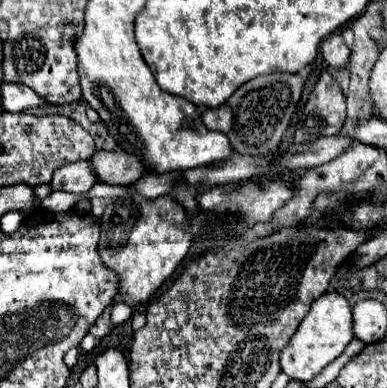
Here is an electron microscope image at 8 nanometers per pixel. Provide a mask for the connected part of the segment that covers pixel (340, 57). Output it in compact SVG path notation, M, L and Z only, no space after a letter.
M332 33L330 37L326 37L320 49L322 49L324 61L326 61L330 67L340 67L340 65L344 65L344 63L348 61L348 57L350 57L350 49L346 47L342 35L338 35L338 33Z

